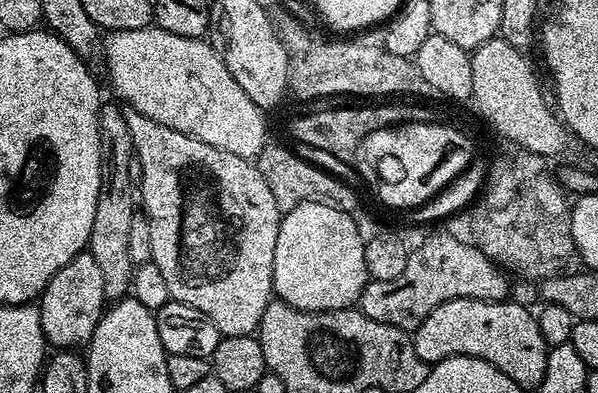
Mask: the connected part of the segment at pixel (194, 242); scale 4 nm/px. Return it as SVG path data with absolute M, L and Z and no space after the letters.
M125 106L123 112L126 117L126 125L130 125L134 157L141 165L138 199L142 204L143 214L147 215L150 221L151 262L154 265L158 265L158 270L162 272L162 278L166 280L169 300L190 305L202 312L206 317L210 317L212 324L220 330L221 336L242 337L243 335L256 335L260 330L262 313L266 313L269 303L273 302L274 299L272 290L274 241L278 241L278 229L282 218L282 212L274 201L274 193L270 193L270 185L266 185L266 177L262 177L262 173L251 159L243 159L234 153L226 153L222 149L214 149L214 145L206 145L206 141L198 141L194 137L178 133L158 121L150 121L150 117L138 113L130 106Z

